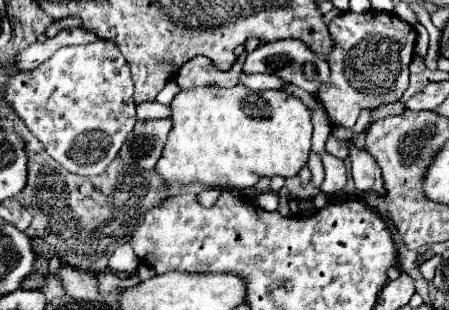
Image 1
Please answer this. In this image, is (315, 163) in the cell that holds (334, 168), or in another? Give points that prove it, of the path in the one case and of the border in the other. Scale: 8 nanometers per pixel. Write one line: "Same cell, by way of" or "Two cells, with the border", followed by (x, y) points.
Two cells, with the border (315, 152), (318, 153), (318, 155), (321, 157), (325, 173), (324, 182), (320, 189)

